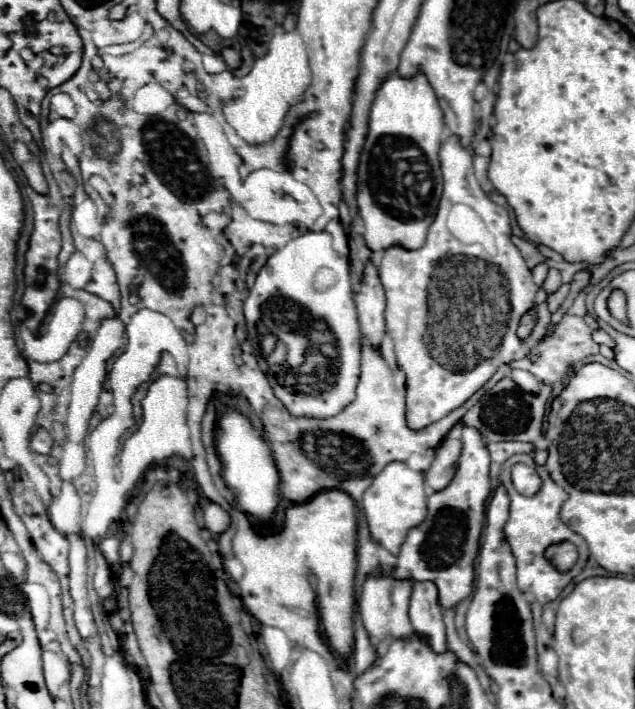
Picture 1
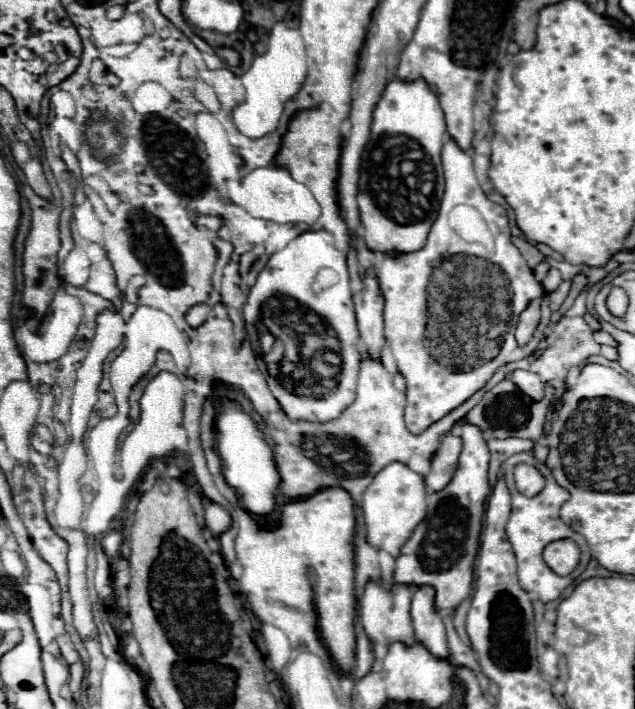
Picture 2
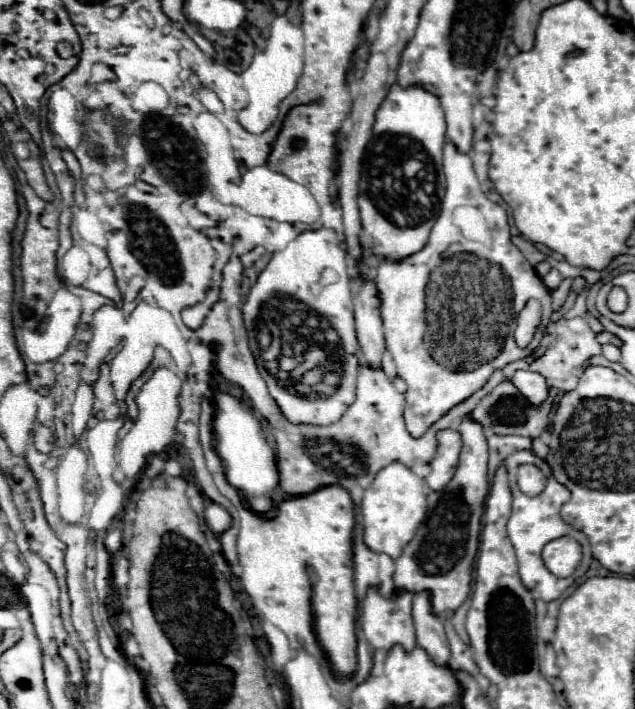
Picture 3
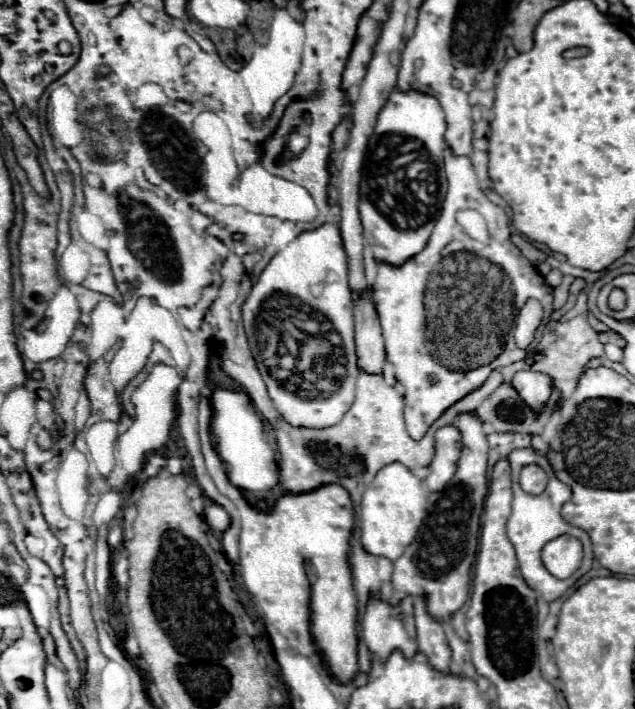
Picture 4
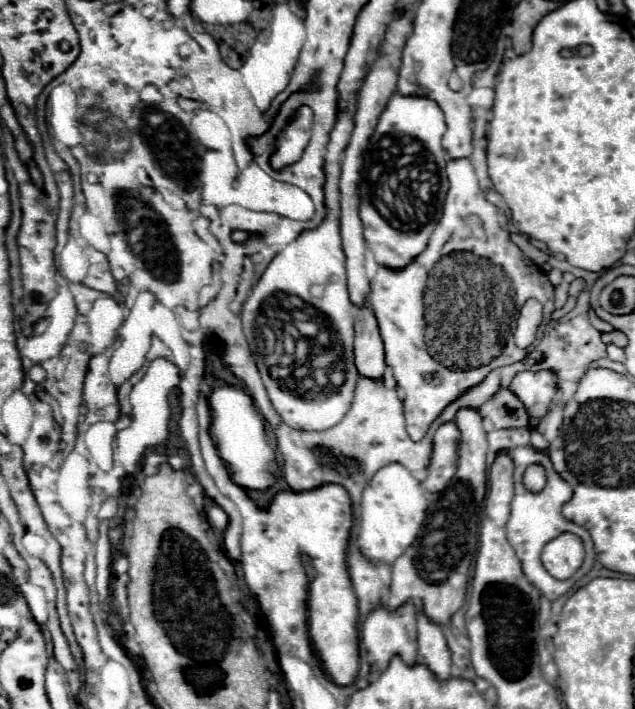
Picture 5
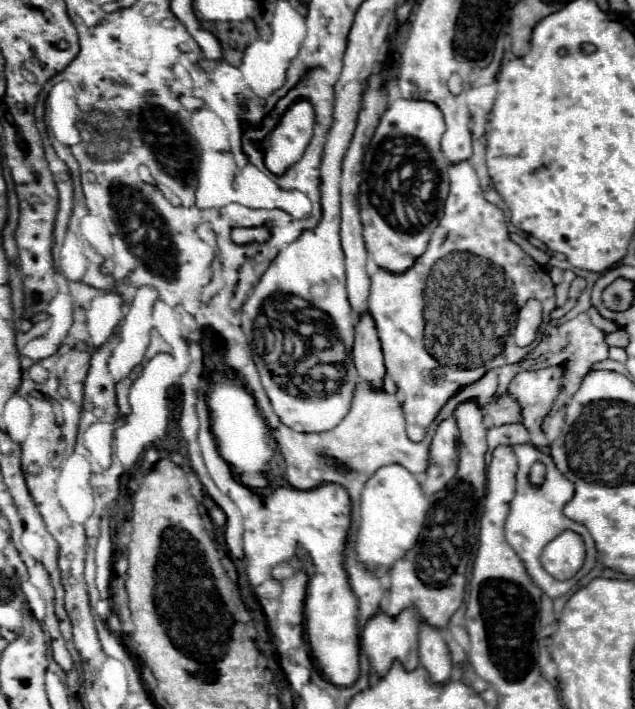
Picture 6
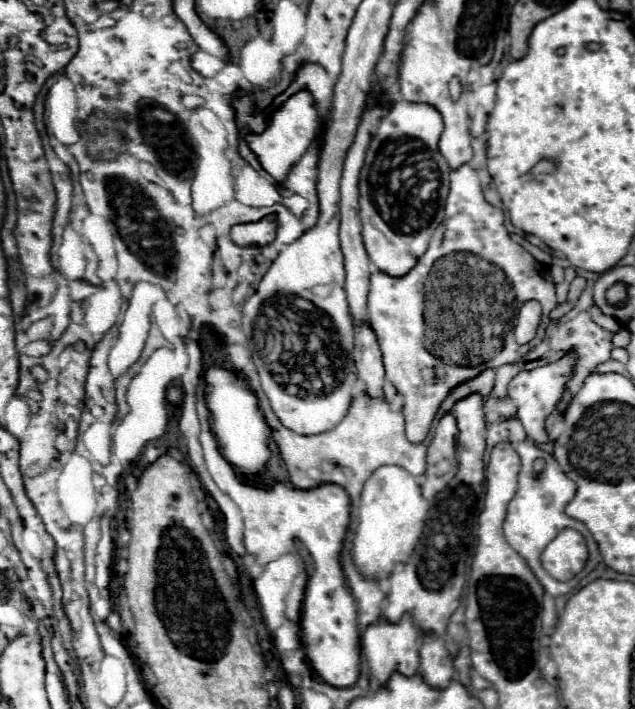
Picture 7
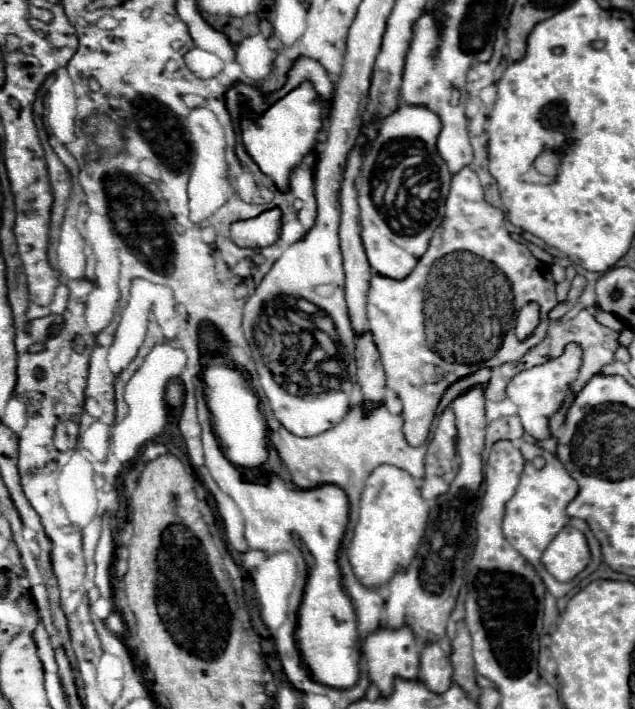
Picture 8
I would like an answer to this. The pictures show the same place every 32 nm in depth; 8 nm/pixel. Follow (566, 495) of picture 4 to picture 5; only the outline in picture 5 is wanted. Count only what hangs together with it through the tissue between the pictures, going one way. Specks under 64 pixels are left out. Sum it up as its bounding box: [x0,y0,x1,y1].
[506,446,596,600]

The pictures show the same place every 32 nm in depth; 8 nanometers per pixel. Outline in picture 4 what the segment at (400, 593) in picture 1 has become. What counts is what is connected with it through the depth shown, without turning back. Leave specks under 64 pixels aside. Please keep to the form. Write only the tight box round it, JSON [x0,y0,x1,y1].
[362,598,418,662]

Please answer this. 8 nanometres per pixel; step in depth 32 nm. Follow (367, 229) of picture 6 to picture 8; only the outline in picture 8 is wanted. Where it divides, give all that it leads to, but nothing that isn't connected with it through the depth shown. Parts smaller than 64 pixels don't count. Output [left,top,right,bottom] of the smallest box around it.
[356,104,452,280]

